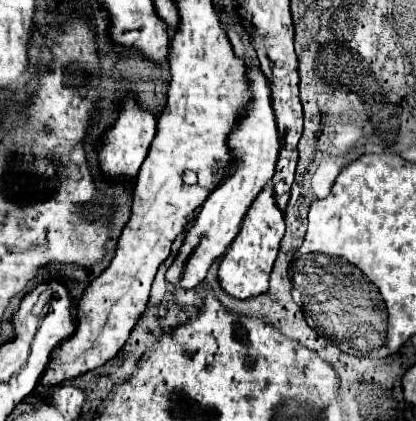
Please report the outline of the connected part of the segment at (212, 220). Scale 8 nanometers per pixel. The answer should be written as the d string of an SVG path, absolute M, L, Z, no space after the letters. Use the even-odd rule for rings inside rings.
M228 19L228 21L224 21L224 29L226 29L226 35L232 43L234 55L246 61L246 81L248 81L248 89L252 93L252 99L248 101L242 117L238 117L238 123L228 137L228 147L232 153L230 171L222 179L222 185L218 185L206 197L200 215L196 217L194 225L186 231L186 239L184 239L182 249L176 255L176 261L172 263L172 267L166 273L166 279L170 283L184 287L184 289L198 285L206 277L206 271L212 265L212 261L222 257L222 253L226 253L228 245L238 235L238 229L242 225L242 217L246 215L246 209L252 205L254 197L262 191L266 181L272 179L276 159L278 159L278 149L280 149L276 119L274 119L274 111L272 111L272 103L270 103L270 83L268 83L266 75L262 73L262 69L252 59L250 47L244 43L242 27L238 23L234 23L232 19Z

